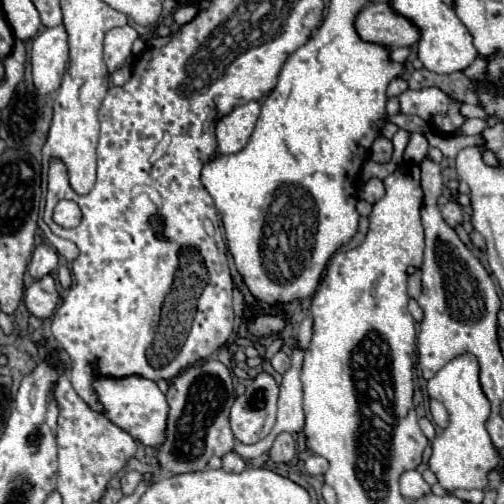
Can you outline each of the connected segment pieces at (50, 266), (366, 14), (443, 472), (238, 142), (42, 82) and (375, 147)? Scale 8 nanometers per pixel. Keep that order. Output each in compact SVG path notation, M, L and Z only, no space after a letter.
M40 244L34 248L32 260L28 264L28 272L34 280L40 280L42 276L50 274L56 266L58 266L58 256L56 256L54 248L50 248L48 244Z
M390 2L364 6L356 16L356 30L362 40L390 48L414 46L420 40L420 30L412 24L412 20L400 16Z
M472 354L458 356L450 360L432 380L428 380L430 398L442 402L450 412L448 428L434 438L430 470L436 474L440 486L448 492L458 488L480 488L488 486L488 472L498 468L498 452L484 428L484 422L490 416L490 402L484 396L478 382L478 362Z
M248 102L234 108L228 116L224 116L216 124L216 138L218 138L218 154L232 154L240 152L244 144L248 144L254 124L260 114L258 102Z
M46 28L34 38L32 44L32 76L40 94L52 94L58 90L66 62L68 62L68 34L66 28Z
M380 134L370 148L370 160L378 162L378 164L386 164L392 160L392 152L394 152L392 142Z

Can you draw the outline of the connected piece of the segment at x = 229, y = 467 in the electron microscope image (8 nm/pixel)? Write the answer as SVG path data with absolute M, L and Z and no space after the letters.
M228 452L228 454L222 456L222 470L226 470L226 472L234 472L234 474L240 474L240 472L246 470L246 462L244 462L238 454Z

